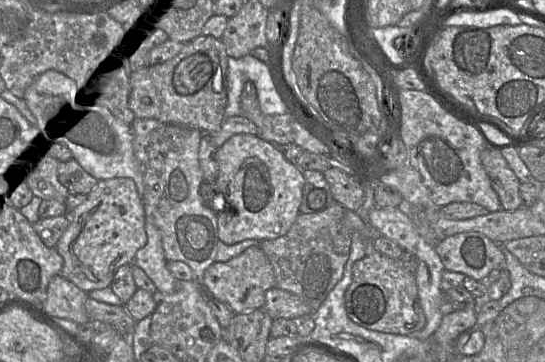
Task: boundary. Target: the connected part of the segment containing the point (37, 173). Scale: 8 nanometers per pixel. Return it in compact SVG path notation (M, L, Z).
M45 152L41 153L28 182L33 196L66 202L69 191L59 181L60 167L61 162Z

